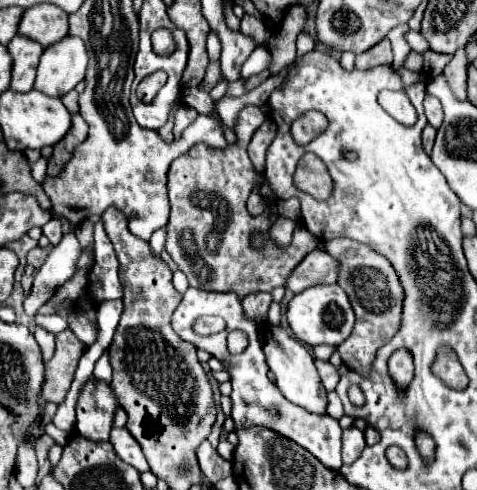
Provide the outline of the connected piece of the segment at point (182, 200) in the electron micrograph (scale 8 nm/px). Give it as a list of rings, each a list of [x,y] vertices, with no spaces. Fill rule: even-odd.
[[[246,106],[236,124],[238,142],[224,150],[210,148],[206,144],[194,144],[186,154],[176,158],[168,170],[168,196],[170,196],[170,220],[166,250],[178,268],[188,276],[192,288],[210,292],[234,292],[238,298],[254,294],[258,290],[272,292],[294,270],[302,258],[318,246],[302,224],[298,224],[290,246],[280,248],[270,238],[270,226],[278,218],[275,203],[269,204],[262,216],[250,216],[246,200],[252,192],[256,170],[248,158],[246,146],[256,128],[266,120],[260,106]],[[252,234],[260,234],[264,244],[256,248]]]

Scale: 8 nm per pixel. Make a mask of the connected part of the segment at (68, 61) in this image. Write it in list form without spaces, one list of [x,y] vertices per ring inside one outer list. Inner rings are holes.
[[[66,36],[42,52],[34,88],[46,96],[64,96],[84,80],[88,64],[86,46],[76,36]]]

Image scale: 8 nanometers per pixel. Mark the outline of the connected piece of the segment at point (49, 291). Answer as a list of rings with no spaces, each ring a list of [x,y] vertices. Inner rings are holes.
[[[75,234],[62,238],[58,246],[52,248],[38,276],[34,278],[34,286],[30,296],[24,300],[26,316],[34,318],[38,308],[58,290],[66,280],[70,280],[76,272],[76,260],[82,254],[81,246]]]

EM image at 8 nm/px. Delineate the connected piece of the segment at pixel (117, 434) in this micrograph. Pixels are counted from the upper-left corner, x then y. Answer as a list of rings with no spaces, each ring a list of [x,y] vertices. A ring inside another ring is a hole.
[[[112,428],[110,444],[114,446],[116,454],[124,462],[134,466],[138,472],[146,472],[148,470],[148,462],[146,462],[142,450],[140,450],[140,444],[132,438],[132,434],[126,428]]]

